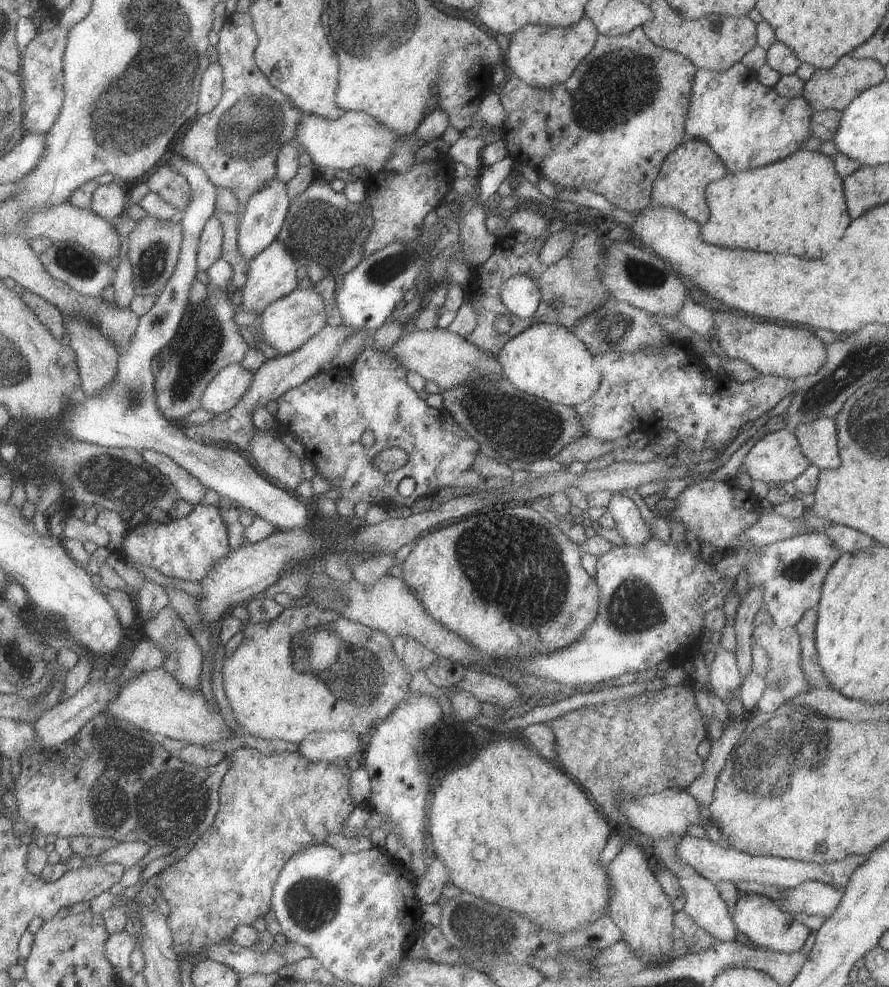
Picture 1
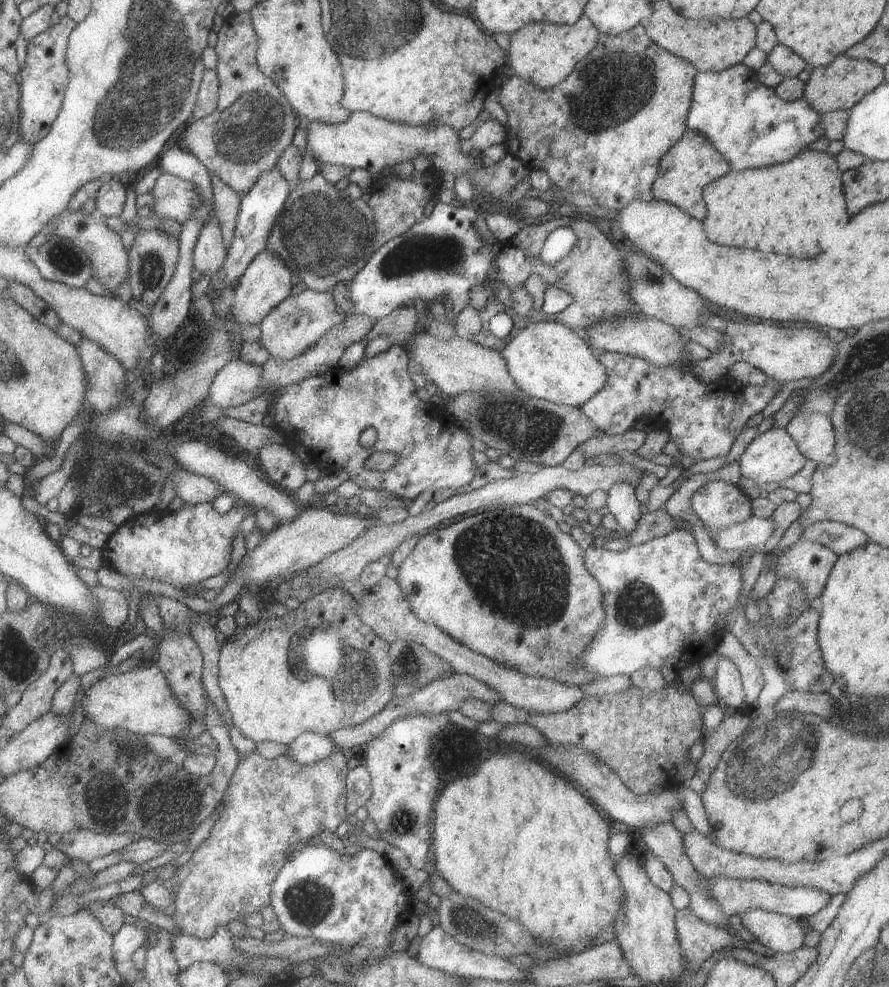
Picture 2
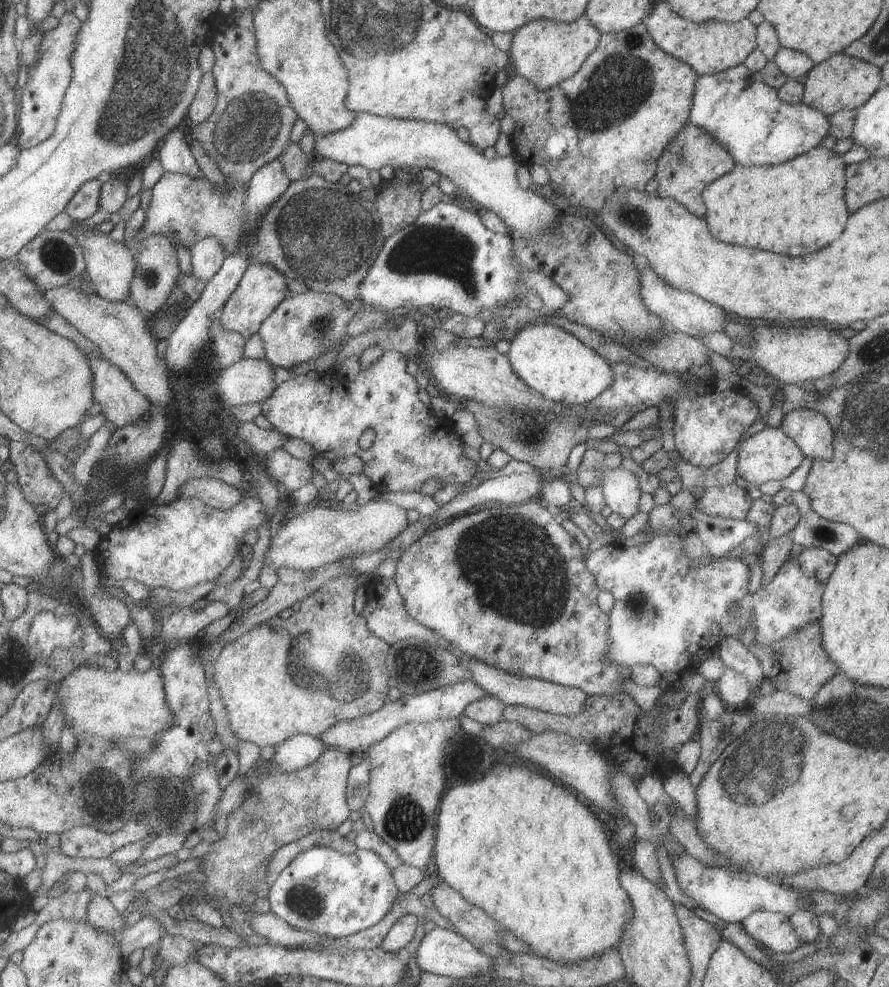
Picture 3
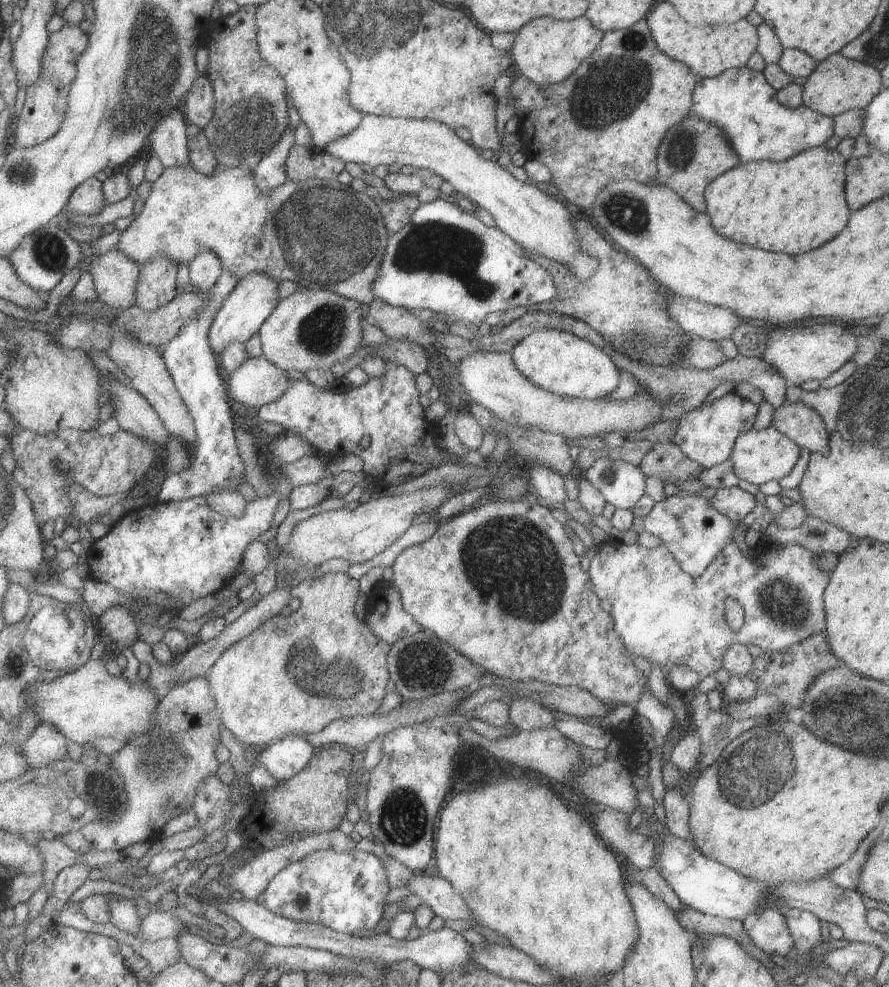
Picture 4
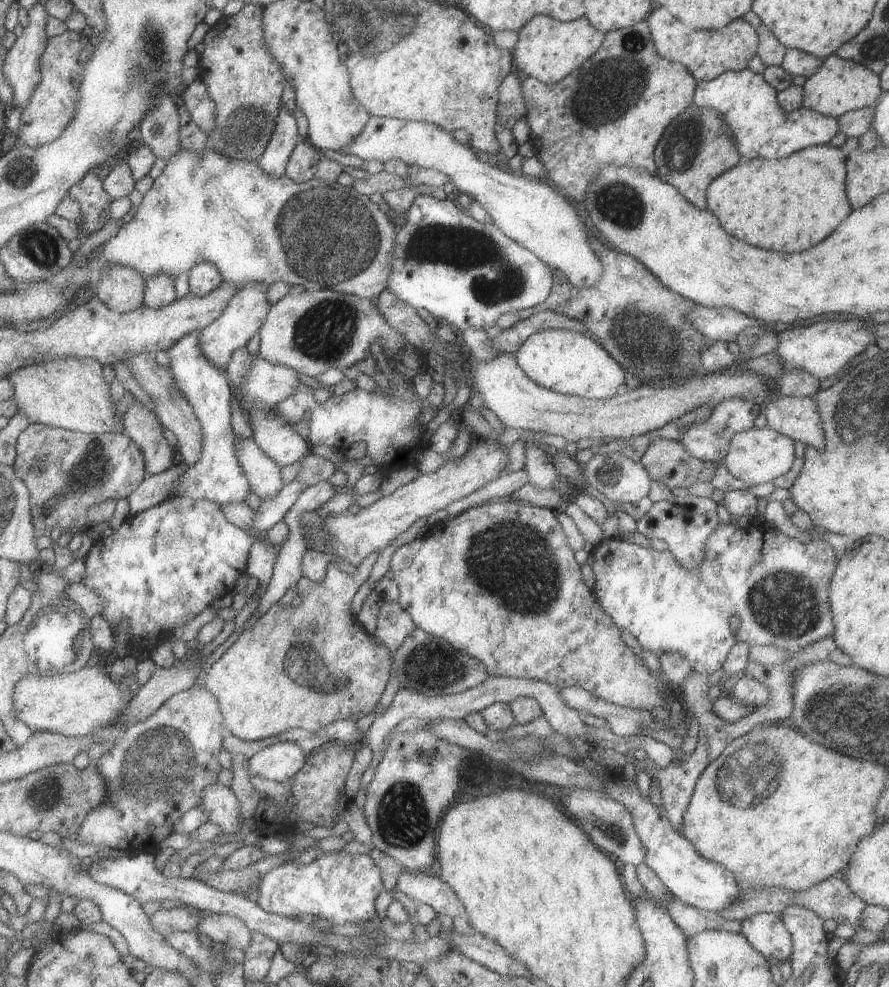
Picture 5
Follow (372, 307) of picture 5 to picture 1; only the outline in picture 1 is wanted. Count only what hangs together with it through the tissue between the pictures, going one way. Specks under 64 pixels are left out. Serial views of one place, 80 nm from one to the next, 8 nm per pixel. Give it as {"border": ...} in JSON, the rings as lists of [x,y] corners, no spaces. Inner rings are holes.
{"border":[[[314,286],[308,289],[293,289],[289,294],[268,304],[259,314],[262,341],[277,350],[279,355],[296,351],[327,325],[323,299]]]}

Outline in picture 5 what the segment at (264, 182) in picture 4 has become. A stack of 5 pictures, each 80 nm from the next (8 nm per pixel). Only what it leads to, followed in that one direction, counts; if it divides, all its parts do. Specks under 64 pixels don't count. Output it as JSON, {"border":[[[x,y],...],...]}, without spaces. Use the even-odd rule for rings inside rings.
{"border":[[[281,105],[279,112],[277,112],[277,118],[275,118],[275,130],[269,138],[265,151],[257,160],[259,168],[273,178],[283,176],[287,160],[295,148],[295,144],[298,144],[300,140],[297,136],[292,112]]]}

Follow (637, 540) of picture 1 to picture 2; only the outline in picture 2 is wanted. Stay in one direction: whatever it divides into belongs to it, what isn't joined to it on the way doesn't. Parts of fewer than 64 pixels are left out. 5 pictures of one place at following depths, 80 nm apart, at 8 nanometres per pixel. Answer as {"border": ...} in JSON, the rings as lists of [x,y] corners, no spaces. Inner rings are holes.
{"border":[[[627,481],[614,482],[612,487],[606,490],[606,495],[608,512],[613,515],[619,530],[633,532],[637,520],[642,515],[640,503],[635,497],[635,486]]]}

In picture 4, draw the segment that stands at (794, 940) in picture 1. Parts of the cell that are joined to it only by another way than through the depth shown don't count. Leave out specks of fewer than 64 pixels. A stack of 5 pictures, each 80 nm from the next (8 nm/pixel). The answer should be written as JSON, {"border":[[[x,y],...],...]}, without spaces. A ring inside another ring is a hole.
{"border":[[[763,909],[749,914],[741,922],[753,944],[769,957],[771,954],[785,957],[791,953],[793,940],[785,923],[785,916],[779,911]]]}

